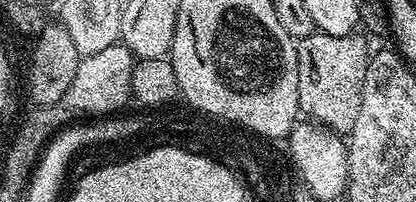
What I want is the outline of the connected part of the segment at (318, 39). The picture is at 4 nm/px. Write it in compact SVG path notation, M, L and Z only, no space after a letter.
M314 31L313 35L300 37L296 41L299 62L299 101L306 106L313 106L318 121L330 132L348 134L355 126L355 118L359 118L359 102L363 98L363 78L371 55L371 48L368 48L359 37L360 35L357 34L329 36L326 32Z

